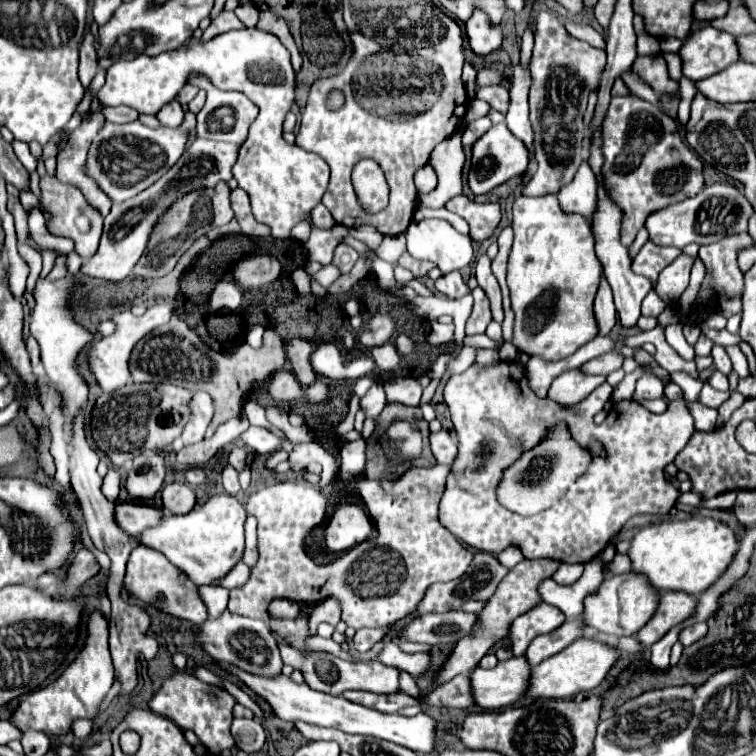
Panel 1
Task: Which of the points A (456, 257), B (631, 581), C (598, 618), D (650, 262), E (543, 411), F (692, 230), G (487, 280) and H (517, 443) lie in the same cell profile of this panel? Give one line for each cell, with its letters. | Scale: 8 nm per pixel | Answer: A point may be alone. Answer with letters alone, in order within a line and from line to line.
A
B C
D
E H
F
G

